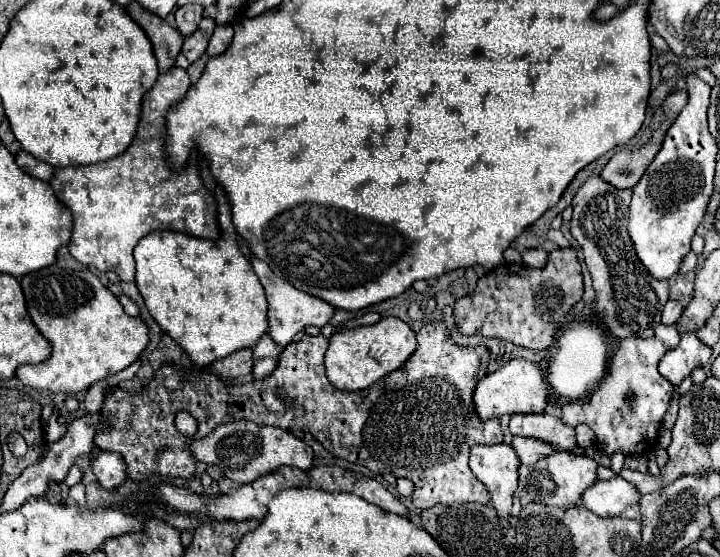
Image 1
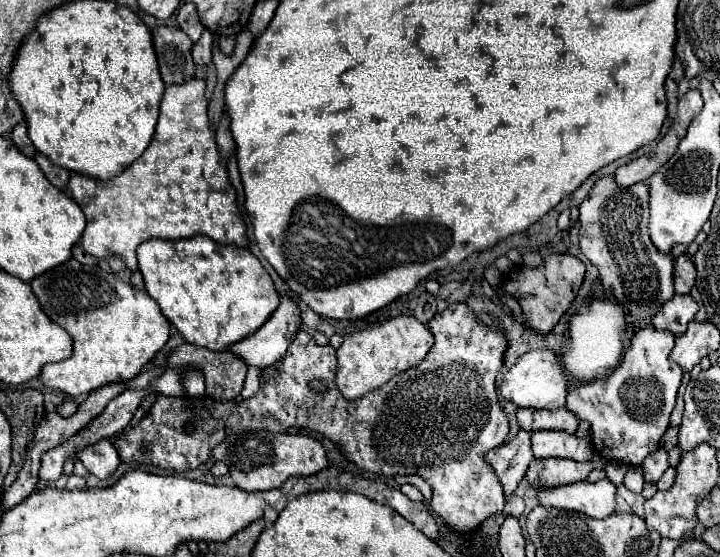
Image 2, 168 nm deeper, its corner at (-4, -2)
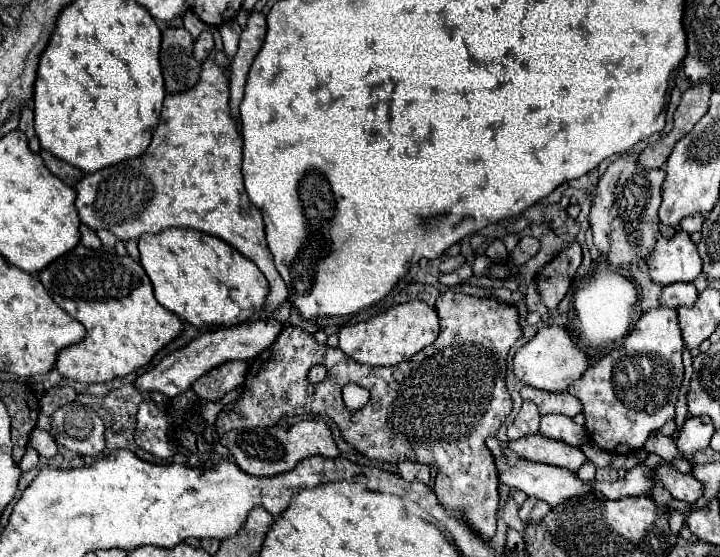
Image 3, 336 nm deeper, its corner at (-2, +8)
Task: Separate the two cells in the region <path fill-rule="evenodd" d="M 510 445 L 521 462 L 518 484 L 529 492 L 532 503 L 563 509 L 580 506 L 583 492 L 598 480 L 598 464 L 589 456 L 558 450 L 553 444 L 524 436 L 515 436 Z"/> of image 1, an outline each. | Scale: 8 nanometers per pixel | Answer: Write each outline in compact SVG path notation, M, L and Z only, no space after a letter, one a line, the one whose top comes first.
M515 436L510 445L517 452L521 464L527 466L536 464L539 460L558 451L553 444L524 436Z
M558 450L539 460L536 464L519 465L518 484L529 492L532 503L557 508L571 508L581 505L583 492L595 483L598 464L586 455L575 455L570 451Z

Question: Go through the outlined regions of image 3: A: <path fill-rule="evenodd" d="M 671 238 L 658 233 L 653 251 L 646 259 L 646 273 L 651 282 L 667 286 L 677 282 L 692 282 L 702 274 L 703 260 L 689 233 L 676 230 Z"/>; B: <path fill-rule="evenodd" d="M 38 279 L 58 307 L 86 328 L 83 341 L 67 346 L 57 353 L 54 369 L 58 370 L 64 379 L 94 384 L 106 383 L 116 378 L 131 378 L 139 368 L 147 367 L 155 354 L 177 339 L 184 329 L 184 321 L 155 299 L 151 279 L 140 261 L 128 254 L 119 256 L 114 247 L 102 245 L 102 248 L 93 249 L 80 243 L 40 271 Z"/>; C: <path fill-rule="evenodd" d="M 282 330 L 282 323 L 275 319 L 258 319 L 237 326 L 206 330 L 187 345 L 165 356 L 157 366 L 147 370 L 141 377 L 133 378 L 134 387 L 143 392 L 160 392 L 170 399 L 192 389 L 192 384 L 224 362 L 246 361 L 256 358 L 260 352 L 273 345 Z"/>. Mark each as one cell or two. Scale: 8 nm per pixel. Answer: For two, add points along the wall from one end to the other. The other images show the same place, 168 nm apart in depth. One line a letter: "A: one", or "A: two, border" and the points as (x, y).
A: one
B: one
C: one

